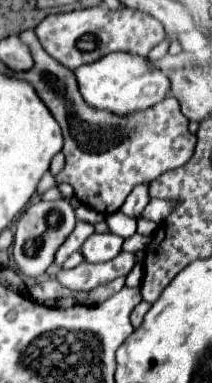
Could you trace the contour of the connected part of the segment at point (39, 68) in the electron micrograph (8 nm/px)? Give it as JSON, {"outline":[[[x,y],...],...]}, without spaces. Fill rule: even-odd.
{"outline":[[[34,29],[20,33],[20,37],[32,51],[34,67],[18,73],[18,77],[34,85],[36,93],[52,111],[64,133],[62,153],[66,155],[66,167],[60,171],[60,175],[56,175],[56,181],[70,183],[76,199],[82,205],[102,215],[112,215],[122,207],[136,185],[150,183],[162,173],[190,161],[196,147],[196,135],[188,131],[188,119],[182,115],[176,97],[168,95],[164,101],[128,115],[96,109],[80,95],[74,71],[42,49]]]}

